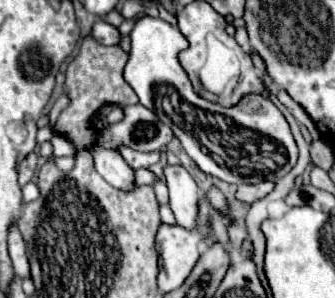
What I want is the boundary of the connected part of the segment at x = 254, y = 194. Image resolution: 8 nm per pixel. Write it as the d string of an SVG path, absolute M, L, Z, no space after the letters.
M269 180L259 182L259 184L241 184L237 190L237 198L247 204L253 204L265 198L269 192L273 192L273 188L275 188L275 182L269 182Z

